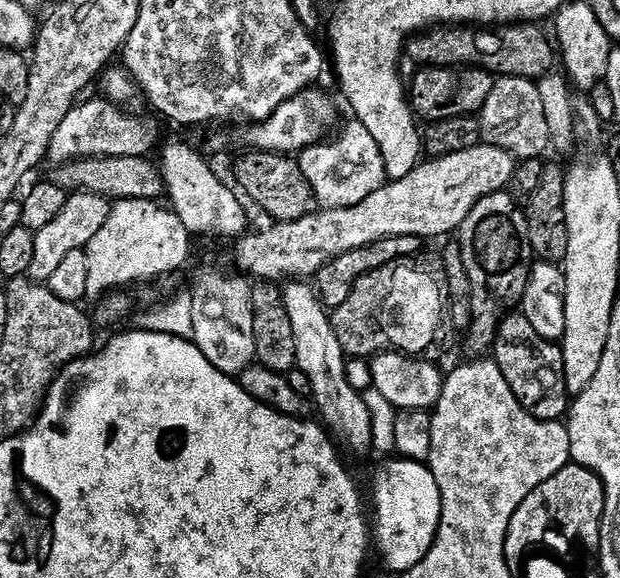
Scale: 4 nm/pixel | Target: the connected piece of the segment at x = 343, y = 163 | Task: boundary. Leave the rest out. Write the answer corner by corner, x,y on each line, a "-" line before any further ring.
350,120
345,131
334,142
329,141
322,140
299,154
301,171
307,176
322,207
337,209
357,205
386,184
383,152
379,150
379,144
375,144
375,136
371,136
361,122

